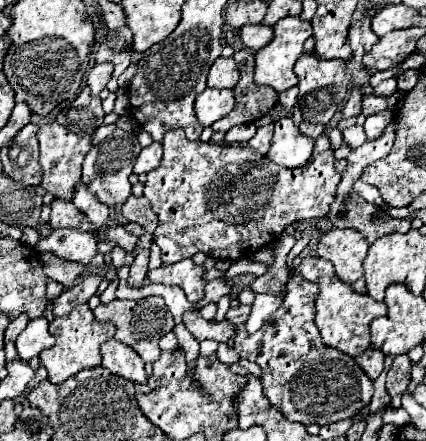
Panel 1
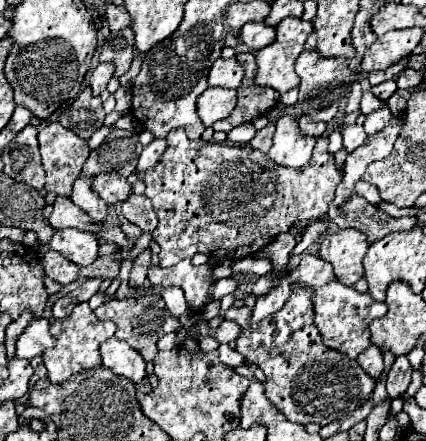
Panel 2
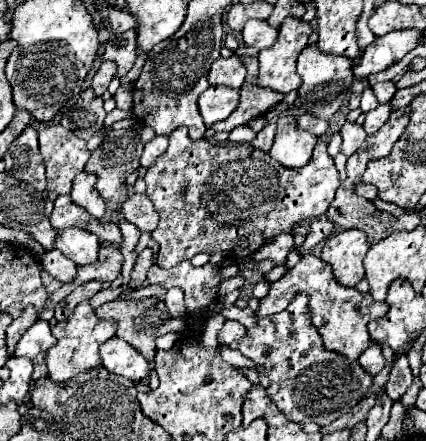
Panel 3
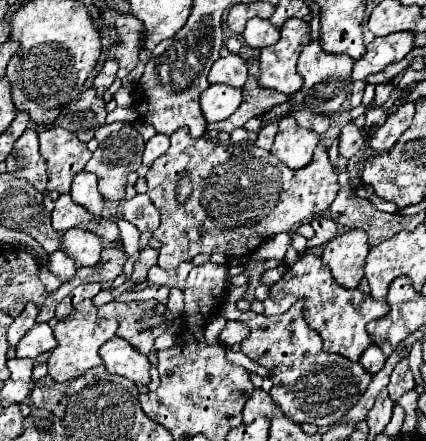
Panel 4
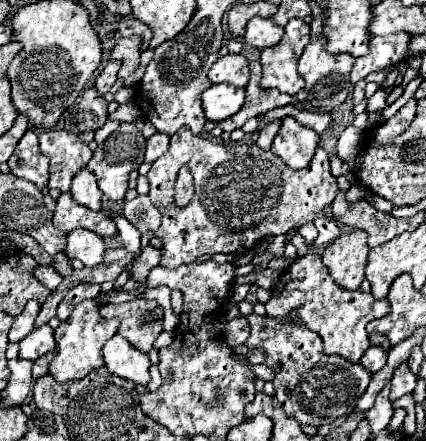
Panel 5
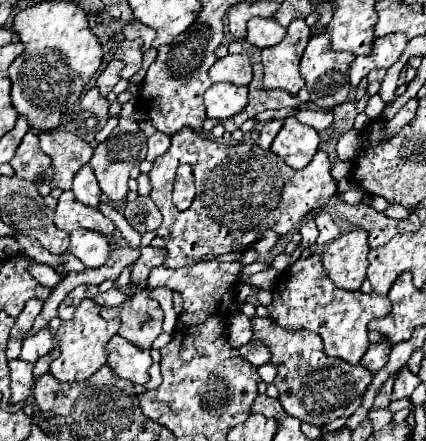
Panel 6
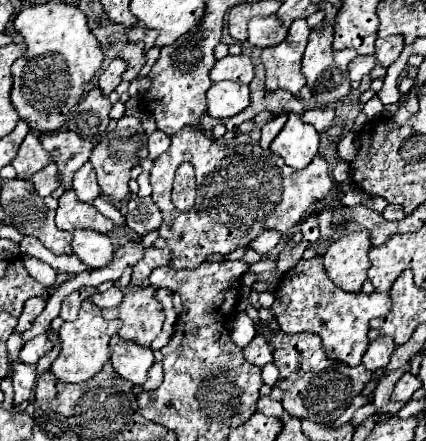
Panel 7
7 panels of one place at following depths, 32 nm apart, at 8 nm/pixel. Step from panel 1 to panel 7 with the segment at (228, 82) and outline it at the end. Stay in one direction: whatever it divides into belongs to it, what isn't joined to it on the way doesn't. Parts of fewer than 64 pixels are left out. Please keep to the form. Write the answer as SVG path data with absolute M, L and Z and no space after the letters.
M238 54L238 56L226 56L218 60L210 72L212 82L222 82L222 80L232 80L240 84L250 84L254 80L254 64L250 56Z

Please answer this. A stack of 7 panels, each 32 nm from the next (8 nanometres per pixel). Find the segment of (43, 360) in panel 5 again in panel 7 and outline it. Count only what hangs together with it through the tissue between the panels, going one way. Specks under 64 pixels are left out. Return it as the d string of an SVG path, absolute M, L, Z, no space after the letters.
M57 341L57 345L52 350L47 352L36 364L36 373L39 375L46 370L50 369L52 362L59 356L61 345Z

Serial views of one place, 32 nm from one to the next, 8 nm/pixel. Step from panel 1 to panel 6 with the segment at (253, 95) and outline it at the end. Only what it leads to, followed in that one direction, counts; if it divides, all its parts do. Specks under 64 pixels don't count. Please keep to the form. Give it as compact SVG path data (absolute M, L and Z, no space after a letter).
M254 64L254 78L252 82L248 84L250 88L250 102L248 106L238 112L236 116L232 116L226 120L218 121L211 120L206 117L203 122L203 129L206 131L211 131L213 127L220 123L228 132L234 132L238 130L246 120L254 118L256 114L264 112L264 110L280 110L280 108L294 108L294 110L300 110L301 102L292 96L290 92L282 92L282 90L264 90L262 88L262 64Z

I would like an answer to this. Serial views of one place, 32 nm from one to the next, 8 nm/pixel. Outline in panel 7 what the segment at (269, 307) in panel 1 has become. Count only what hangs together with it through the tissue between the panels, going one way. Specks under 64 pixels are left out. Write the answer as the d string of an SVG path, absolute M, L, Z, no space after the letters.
M316 256L312 260L300 260L292 270L288 270L278 290L274 292L276 302L272 304L270 312L278 320L282 332L296 334L296 332L312 332L322 338L324 350L330 360L358 366L368 346L368 322L378 316L386 316L390 312L390 296L388 294L348 294L334 286L334 282L326 276L322 258Z

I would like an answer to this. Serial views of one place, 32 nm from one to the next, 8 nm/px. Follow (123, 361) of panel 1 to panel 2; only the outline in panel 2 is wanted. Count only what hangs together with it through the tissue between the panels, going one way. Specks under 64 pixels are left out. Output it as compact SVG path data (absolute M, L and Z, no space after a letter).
M116 338L106 340L100 346L100 356L102 356L102 366L112 370L114 374L132 380L134 384L148 384L144 358L126 342Z

